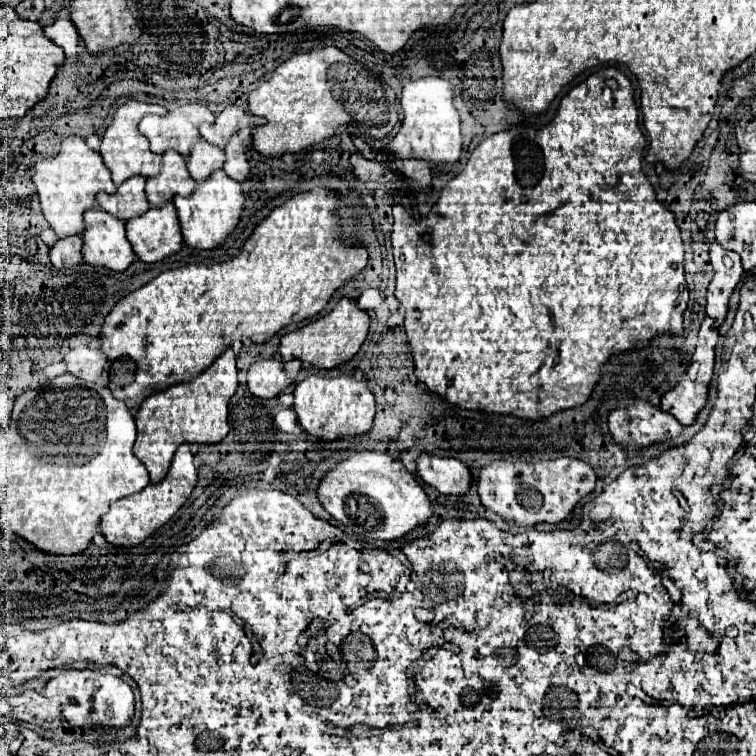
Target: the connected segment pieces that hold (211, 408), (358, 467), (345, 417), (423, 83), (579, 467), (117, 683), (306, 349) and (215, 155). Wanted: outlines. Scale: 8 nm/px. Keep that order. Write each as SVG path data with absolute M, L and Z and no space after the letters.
M228 348L208 370L190 382L170 386L146 398L136 416L138 438L134 444L134 456L146 466L150 482L160 482L170 470L174 452L180 444L218 444L226 438L228 426L228 402L238 388L236 380L236 356Z
M350 452L350 458L328 472L318 486L318 500L334 520L366 540L398 540L434 516L422 484L404 464L382 452Z
M308 376L294 388L294 412L298 416L298 424L304 432L308 432L310 440L318 442L334 442L342 438L364 436L372 430L376 402L366 382L358 382L352 376L338 378L320 378Z
M420 78L404 84L400 98L404 122L396 138L390 142L390 152L408 160L424 160L428 166L454 164L460 158L462 138L460 138L460 116L452 102L452 86L442 78Z
M558 458L544 462L524 462L524 460L496 460L480 470L478 494L482 504L504 518L508 524L518 528L532 528L540 522L560 524L570 520L574 506L594 490L596 474L594 470L574 458Z
M60 668L58 676L48 680L44 692L46 698L58 698L62 704L62 716L76 728L124 728L134 716L132 688L116 676L100 674L96 670L68 670Z
M342 298L330 314L320 316L314 322L310 322L308 326L302 326L300 330L288 332L286 336L282 336L280 354L282 354L282 360L286 360L286 362L298 358L304 364L310 364L314 368L332 370L354 358L354 354L360 350L360 346L364 344L364 340L368 336L368 328L370 328L368 314L364 310L360 310L356 306L356 302Z
M200 140L194 144L194 154L188 158L188 170L196 182L204 182L212 172L222 170L224 162L226 156L220 148L208 144L206 140Z

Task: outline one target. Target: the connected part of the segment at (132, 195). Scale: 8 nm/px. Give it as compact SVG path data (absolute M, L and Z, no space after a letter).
M130 178L130 180L126 180L126 184L122 184L118 188L116 194L112 194L112 196L98 194L98 206L122 222L142 216L144 212L150 210L150 204L148 204L146 192L144 192L144 184L146 184L144 178Z

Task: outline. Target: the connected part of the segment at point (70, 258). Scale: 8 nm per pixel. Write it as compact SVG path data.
M82 236L58 240L50 248L50 262L58 270L74 268L76 264L80 264L82 262Z

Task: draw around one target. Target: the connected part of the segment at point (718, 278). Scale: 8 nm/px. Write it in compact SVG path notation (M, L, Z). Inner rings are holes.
M718 242L710 244L710 262L714 266L714 278L708 286L706 296L706 314L714 320L714 328L718 328L728 314L730 294L734 292L736 284L742 280L744 268L738 254L722 250Z

